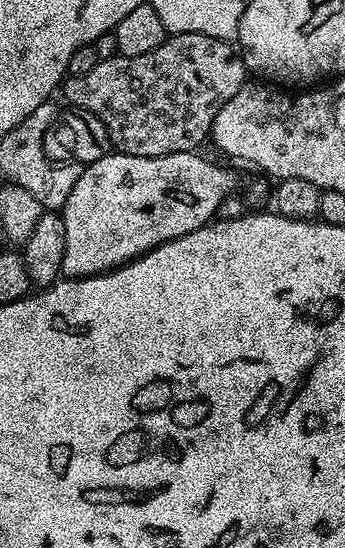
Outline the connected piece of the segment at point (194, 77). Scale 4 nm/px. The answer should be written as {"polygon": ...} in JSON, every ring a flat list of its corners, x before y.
{"polygon":[[178,33,168,35,164,43,150,53,117,53,113,59,101,59,90,73,68,75,62,84,62,95,64,91,73,108,94,113,94,117,106,125,106,133,119,154,162,157,170,153,196,151,204,142,207,144,218,109,222,109,222,105,226,105,226,101,230,101,245,82,246,68,241,52,229,40,206,37,206,33]]}

